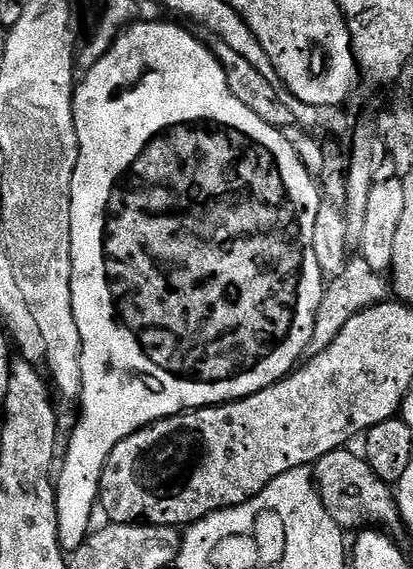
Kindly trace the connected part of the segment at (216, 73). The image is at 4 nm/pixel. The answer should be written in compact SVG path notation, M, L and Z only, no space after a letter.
M161 20L130 23L95 66L80 77L73 93L73 117L81 149L71 182L71 266L73 309L81 335L83 390L79 401L81 416L79 412L73 426L73 437L63 456L65 465L55 476L57 533L65 550L84 544L90 535L93 508L95 512L101 494L101 472L111 450L140 428L157 420L179 416L186 410L241 400L284 380L305 356L305 347L311 342L327 287L314 251L315 218L323 203L318 181L305 169L294 148L294 141L288 140L282 129L263 122L259 114L251 114L251 110L247 110L247 106L243 106L243 102L227 90L227 78L221 64L196 35L192 36L177 24L164 24Z

